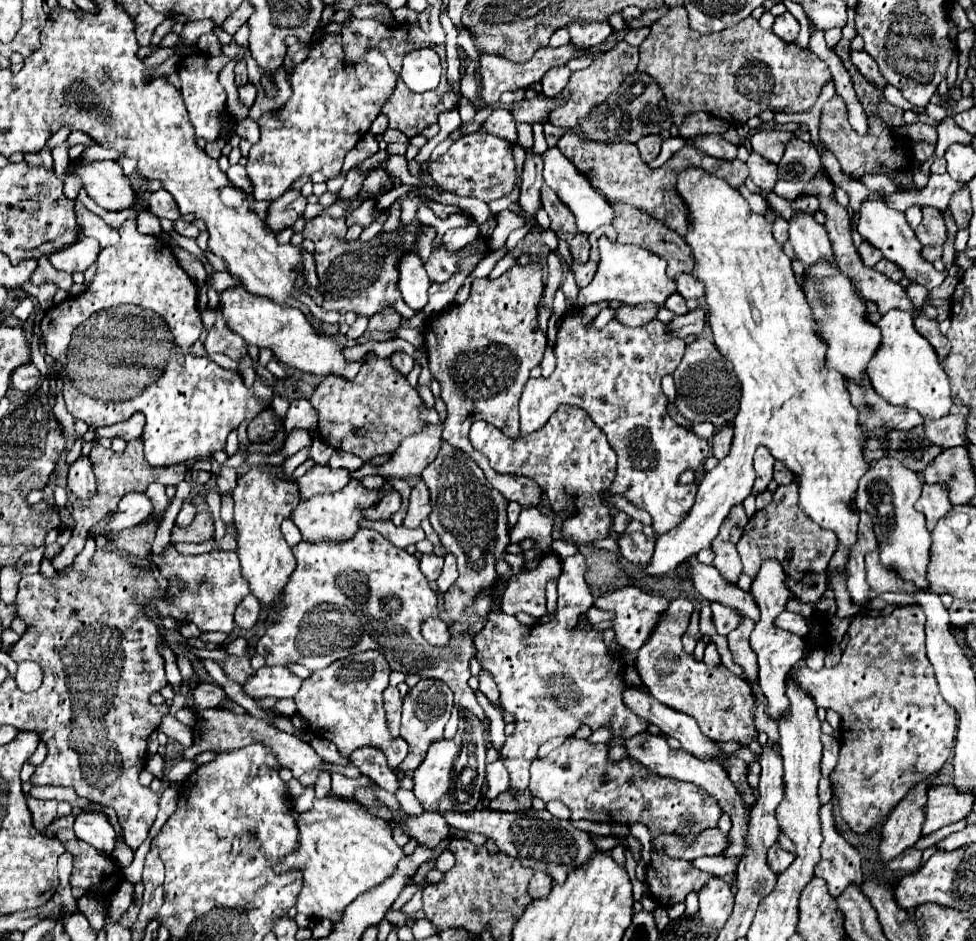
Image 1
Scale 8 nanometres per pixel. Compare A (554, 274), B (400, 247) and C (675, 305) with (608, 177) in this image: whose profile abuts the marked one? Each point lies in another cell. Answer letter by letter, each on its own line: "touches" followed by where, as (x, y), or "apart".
A: apart
B: apart
C: apart

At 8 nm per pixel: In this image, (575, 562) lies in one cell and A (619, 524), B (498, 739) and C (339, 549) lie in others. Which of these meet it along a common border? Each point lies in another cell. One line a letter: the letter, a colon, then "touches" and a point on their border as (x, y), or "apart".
A: apart
B: touches (502, 748)
C: touches (481, 631)

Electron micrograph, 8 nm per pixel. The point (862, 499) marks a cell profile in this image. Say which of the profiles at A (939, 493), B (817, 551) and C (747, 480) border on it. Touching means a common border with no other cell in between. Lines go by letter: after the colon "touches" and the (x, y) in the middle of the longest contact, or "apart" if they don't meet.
A: touches (919, 511)
B: apart
C: touches (859, 479)

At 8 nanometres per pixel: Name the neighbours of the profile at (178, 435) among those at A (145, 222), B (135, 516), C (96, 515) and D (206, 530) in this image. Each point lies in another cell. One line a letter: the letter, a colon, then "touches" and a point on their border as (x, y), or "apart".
A: touches (145, 233)
B: apart
C: touches (152, 464)
D: apart

